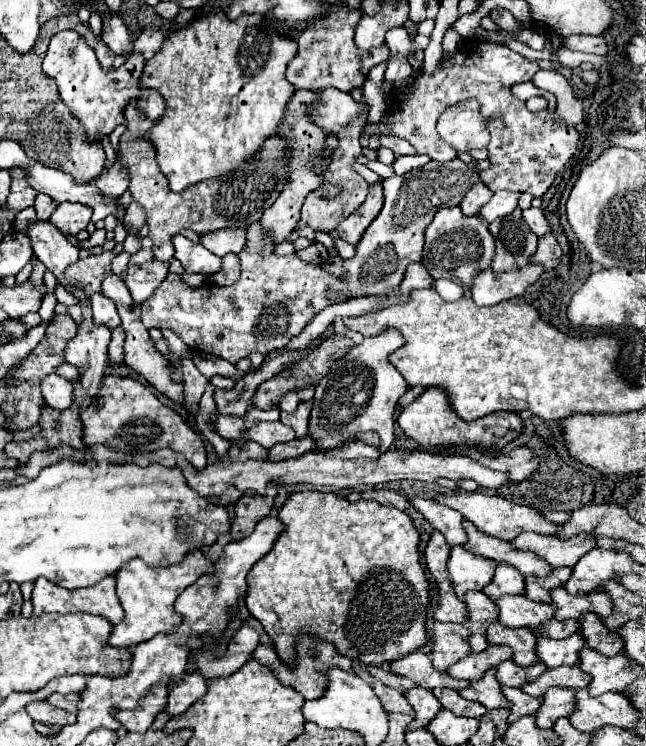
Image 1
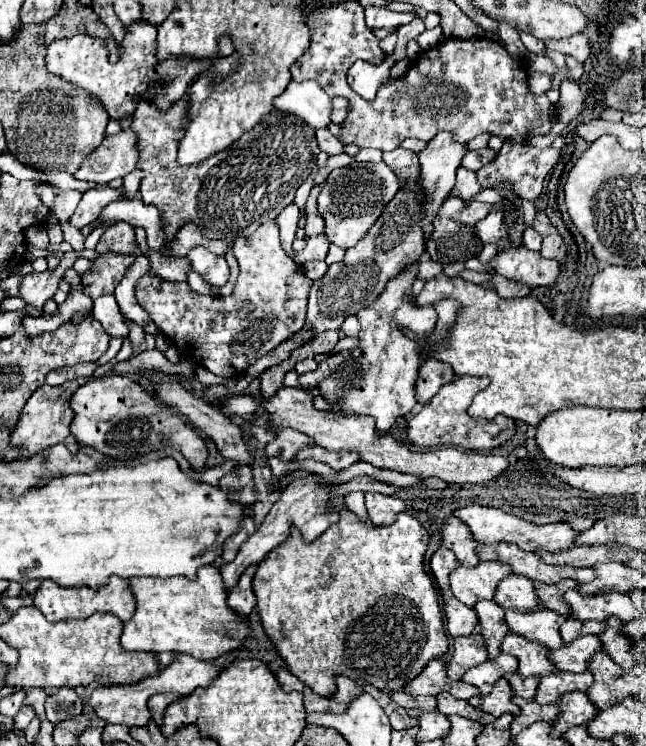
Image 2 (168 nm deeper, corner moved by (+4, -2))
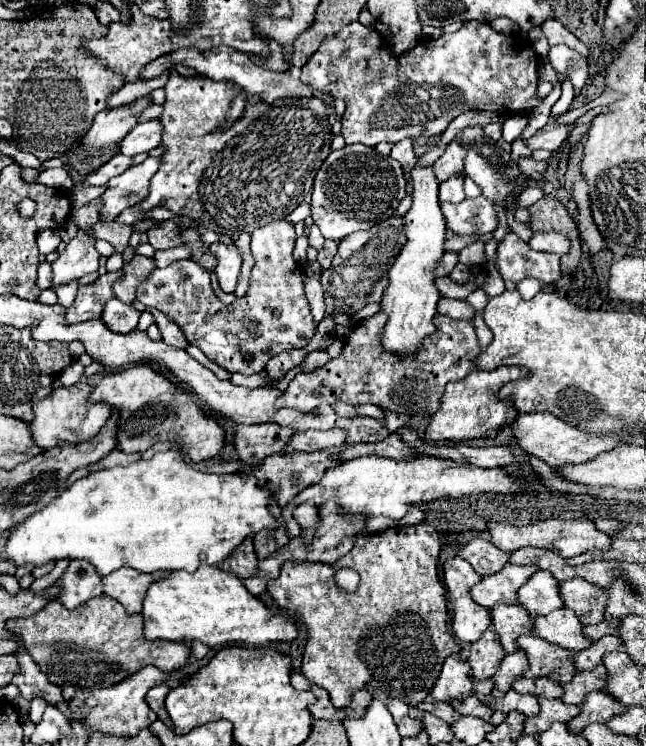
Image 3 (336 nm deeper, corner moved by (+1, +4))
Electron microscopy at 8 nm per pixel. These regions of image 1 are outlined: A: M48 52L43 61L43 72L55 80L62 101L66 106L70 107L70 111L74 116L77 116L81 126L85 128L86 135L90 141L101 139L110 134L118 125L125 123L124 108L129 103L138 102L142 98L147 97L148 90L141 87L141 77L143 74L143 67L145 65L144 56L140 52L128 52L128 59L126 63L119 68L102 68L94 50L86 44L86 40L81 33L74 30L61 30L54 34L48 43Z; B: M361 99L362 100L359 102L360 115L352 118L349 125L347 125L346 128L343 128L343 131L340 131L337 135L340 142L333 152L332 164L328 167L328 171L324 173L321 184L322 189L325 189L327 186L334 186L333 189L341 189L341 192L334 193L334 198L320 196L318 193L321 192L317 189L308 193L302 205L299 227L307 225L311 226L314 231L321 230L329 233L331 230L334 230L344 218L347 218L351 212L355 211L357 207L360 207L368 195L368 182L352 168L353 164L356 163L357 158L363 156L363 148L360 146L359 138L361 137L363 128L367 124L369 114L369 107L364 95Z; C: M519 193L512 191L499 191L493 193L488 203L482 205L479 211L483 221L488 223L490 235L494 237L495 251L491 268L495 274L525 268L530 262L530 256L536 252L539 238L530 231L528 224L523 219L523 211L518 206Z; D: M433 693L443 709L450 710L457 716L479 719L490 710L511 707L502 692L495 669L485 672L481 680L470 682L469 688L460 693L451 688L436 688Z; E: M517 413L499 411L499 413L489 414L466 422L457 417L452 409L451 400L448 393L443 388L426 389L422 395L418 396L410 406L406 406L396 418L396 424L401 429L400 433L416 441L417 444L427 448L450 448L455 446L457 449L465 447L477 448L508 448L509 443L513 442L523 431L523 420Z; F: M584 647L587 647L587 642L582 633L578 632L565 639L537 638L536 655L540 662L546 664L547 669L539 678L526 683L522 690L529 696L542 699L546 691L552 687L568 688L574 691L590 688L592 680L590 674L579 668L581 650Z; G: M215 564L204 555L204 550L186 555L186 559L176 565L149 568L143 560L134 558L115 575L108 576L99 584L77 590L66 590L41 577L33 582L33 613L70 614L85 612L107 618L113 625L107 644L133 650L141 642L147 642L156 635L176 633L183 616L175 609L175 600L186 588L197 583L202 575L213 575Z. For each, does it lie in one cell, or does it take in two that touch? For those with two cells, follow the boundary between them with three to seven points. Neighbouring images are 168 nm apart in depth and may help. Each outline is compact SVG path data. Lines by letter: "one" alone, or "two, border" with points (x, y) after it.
A: one
B: one
C: two, border (518, 207), (503, 215), (488, 223)
D: two, border (460, 693), (465, 699), (479, 702), (489, 710)
E: one
F: two, border (578, 666), (563, 664), (547, 669)
G: two, border (115, 575), (115, 592), (124, 614), (121, 620), (113, 625)

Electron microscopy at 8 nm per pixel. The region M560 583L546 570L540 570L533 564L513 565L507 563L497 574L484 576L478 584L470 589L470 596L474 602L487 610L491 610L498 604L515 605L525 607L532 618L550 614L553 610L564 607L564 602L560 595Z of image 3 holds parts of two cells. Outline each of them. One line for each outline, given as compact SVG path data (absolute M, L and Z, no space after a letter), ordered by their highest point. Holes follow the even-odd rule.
M507 563L497 574L484 576L478 584L470 589L474 602L487 610L498 604L519 604L518 590L538 572L538 567L530 565L513 565Z
M538 569L518 590L519 605L525 607L532 618L550 614L564 607L560 583L546 570Z

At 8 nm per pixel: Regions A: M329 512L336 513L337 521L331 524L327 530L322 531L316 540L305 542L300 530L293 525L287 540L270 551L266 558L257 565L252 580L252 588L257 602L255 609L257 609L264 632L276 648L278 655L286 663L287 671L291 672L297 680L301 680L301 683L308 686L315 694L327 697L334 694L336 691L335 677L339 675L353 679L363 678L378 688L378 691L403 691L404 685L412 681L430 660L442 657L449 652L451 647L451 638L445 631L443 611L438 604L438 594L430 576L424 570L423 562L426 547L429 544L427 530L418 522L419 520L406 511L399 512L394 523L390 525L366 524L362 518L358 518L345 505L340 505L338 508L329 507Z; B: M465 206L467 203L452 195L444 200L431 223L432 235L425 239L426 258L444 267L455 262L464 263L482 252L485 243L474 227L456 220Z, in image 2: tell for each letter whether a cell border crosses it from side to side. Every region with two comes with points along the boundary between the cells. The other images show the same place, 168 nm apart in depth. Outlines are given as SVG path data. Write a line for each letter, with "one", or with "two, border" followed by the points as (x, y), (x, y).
A: one
B: one

